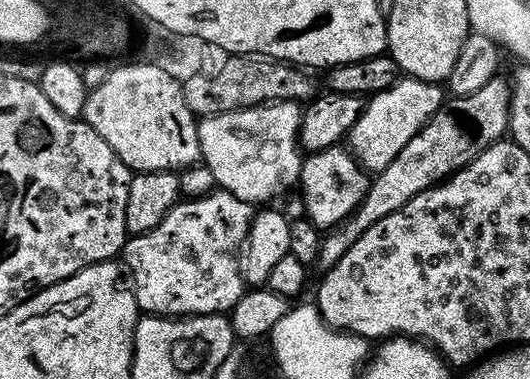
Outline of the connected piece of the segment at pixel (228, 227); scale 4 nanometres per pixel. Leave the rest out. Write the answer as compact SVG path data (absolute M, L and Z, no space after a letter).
M218 187L213 193L206 193L202 197L179 200L178 204L170 208L168 215L164 215L164 219L160 219L160 223L152 227L152 231L127 236L120 261L128 274L139 310L143 314L159 317L229 314L244 292L236 250L250 234L255 212L255 206L249 201L241 201L237 192Z

